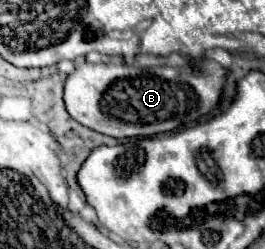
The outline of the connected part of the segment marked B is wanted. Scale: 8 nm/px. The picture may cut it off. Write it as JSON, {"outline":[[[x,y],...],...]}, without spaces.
{"outline":[[[214,59],[202,61],[202,71],[194,73],[188,65],[182,67],[152,67],[152,71],[142,69],[130,69],[122,65],[104,65],[104,63],[82,63],[76,67],[76,71],[68,77],[64,87],[64,103],[68,113],[82,123],[84,127],[98,131],[102,135],[110,135],[116,139],[124,137],[150,137],[158,133],[170,133],[178,129],[192,127],[190,123],[196,123],[198,119],[206,117],[210,111],[214,111],[224,93],[226,83],[226,69],[216,63]]]}

